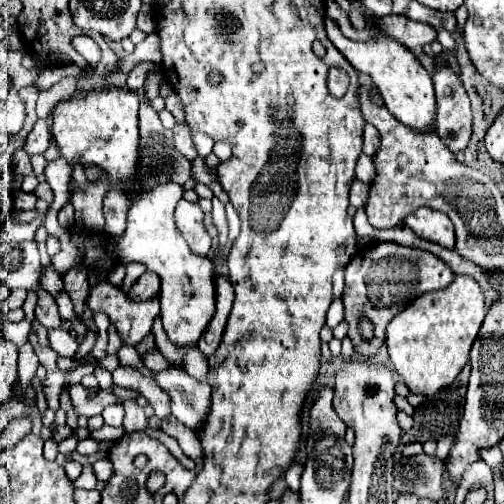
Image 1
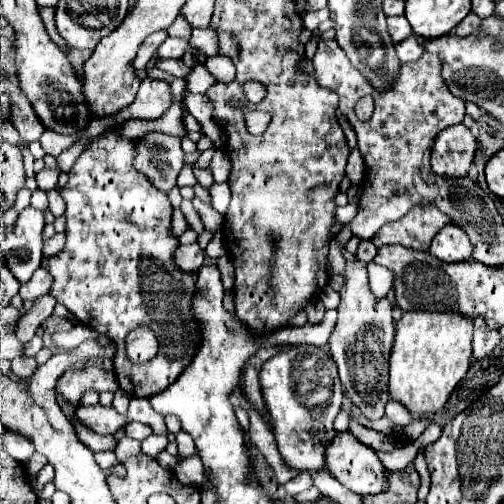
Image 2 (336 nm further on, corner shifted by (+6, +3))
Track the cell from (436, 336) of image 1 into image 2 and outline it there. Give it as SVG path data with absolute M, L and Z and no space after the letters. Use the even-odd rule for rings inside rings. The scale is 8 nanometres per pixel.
M414 310L402 314L396 322L390 354L390 396L402 402L412 414L422 416L438 412L470 368L472 328L472 318L460 312Z

